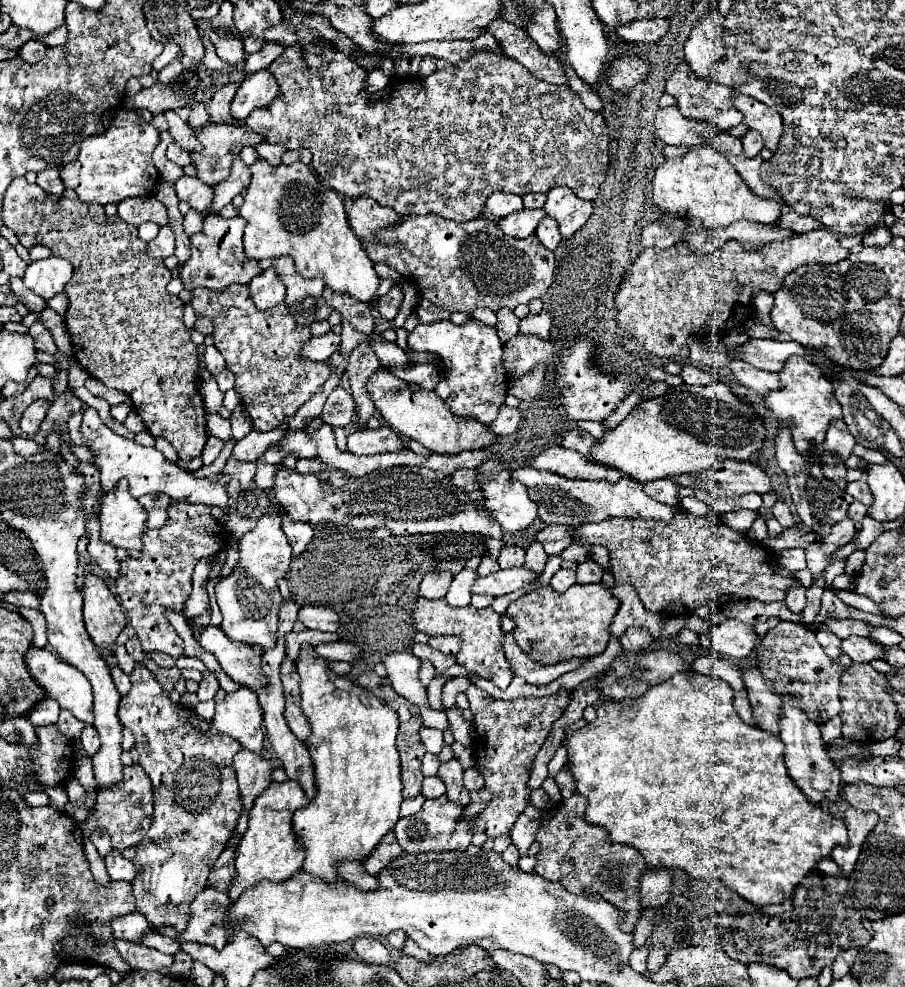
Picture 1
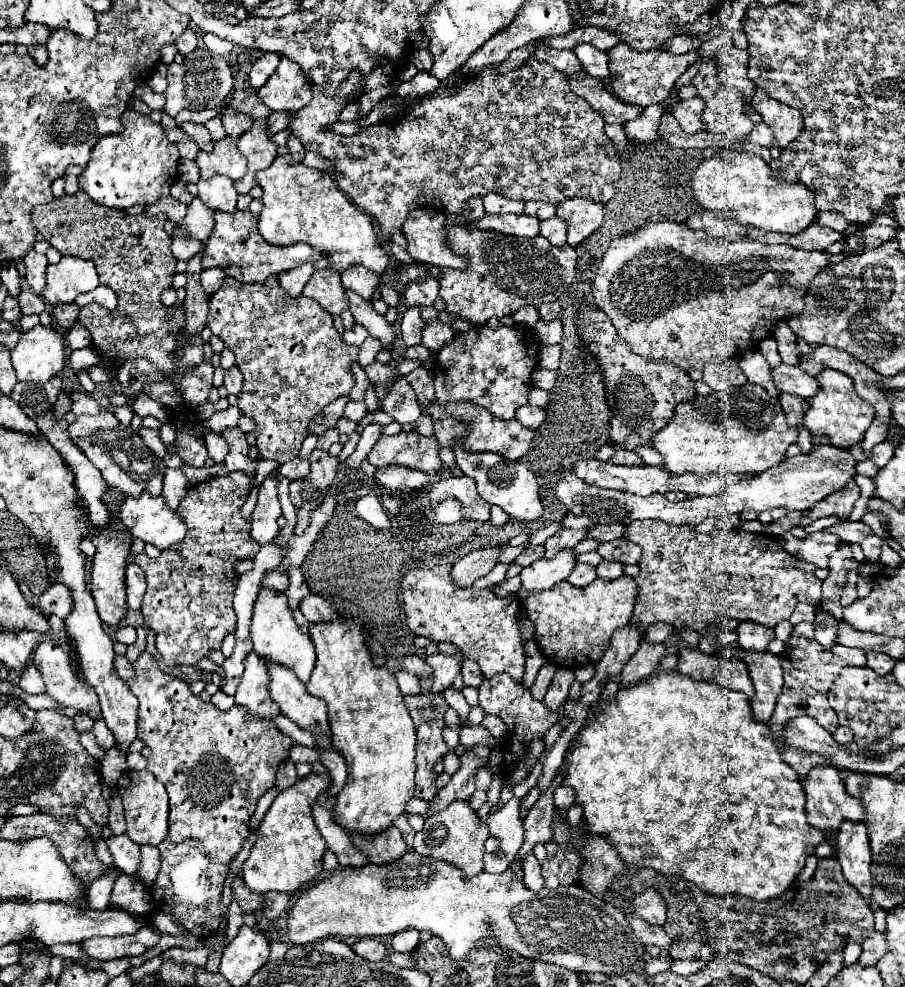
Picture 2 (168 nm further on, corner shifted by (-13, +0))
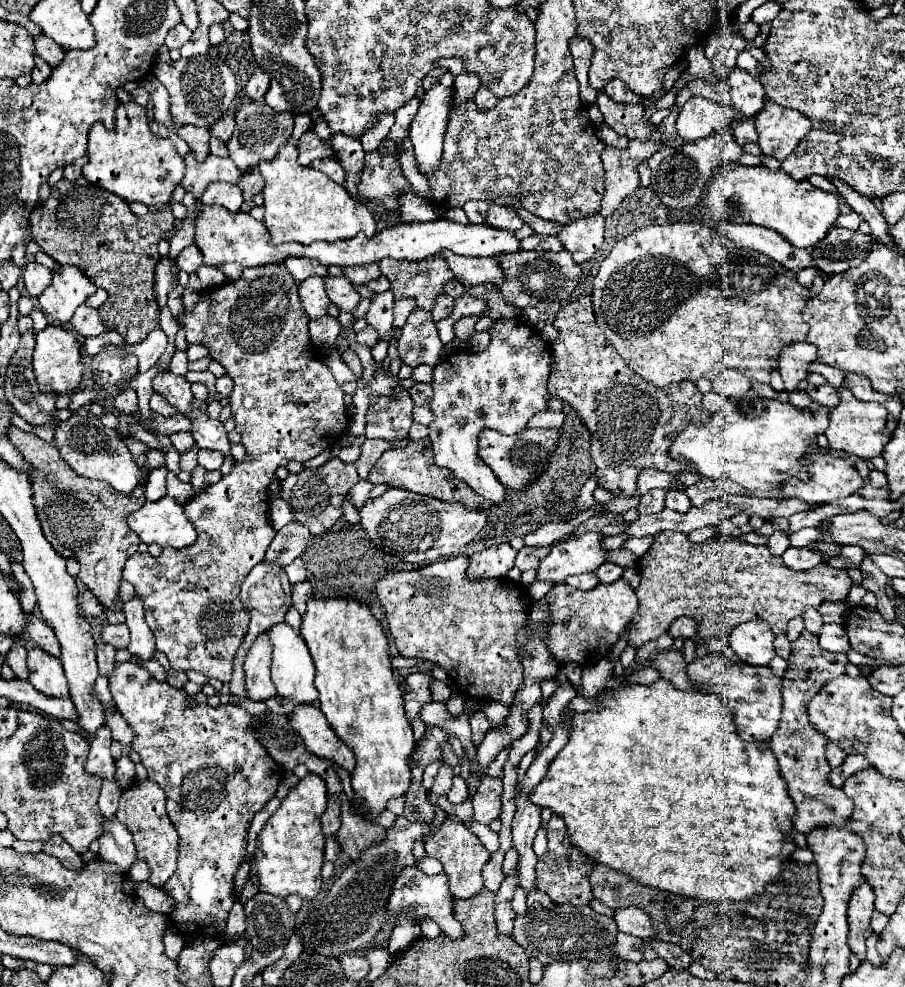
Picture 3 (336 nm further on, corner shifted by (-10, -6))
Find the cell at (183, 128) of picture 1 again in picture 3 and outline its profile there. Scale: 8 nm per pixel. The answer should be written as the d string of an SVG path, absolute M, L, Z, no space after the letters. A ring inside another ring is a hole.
M183 125L179 127L177 135L187 141L191 151L195 153L197 161L203 161L209 155L209 129L205 127L195 127L195 125Z

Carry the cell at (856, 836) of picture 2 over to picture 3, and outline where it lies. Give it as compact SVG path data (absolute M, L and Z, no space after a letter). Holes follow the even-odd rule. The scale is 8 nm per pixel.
M863 879L863 883L855 889L855 895L851 895L849 903L849 947L853 953L857 953L861 961L865 961L865 941L873 933L869 925L869 919L875 911L873 901L875 893L871 891L867 879Z

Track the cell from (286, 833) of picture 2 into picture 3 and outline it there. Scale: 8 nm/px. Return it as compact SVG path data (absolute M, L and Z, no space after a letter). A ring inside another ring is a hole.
M309 773L305 779L301 779L289 795L281 801L279 809L271 815L267 825L257 835L257 849L251 861L251 883L265 893L277 895L281 899L287 899L289 895L299 895L303 901L311 901L319 889L321 889L321 865L323 865L323 847L325 847L325 835L321 831L319 817L323 815L327 807L327 787L325 781L319 775Z

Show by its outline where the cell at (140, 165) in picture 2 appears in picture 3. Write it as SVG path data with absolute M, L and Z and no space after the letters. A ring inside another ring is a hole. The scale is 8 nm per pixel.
M137 103L117 107L113 131L107 131L101 123L95 123L95 127L89 131L87 165L83 167L83 177L89 183L125 199L127 203L139 201L147 207L169 203L171 193L175 185L181 183L183 173L183 157L177 153L175 147L171 147L171 141L159 139L151 133L147 111Z

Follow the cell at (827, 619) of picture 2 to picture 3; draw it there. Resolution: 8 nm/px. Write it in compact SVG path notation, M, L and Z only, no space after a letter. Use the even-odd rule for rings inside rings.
M807 609L803 615L803 621L805 621L805 629L809 631L809 633L819 633L821 631L821 627L823 627L823 619L821 619L821 613L817 611L817 609Z

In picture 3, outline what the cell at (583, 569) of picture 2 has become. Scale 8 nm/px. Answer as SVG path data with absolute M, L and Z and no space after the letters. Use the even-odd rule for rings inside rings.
M581 573L581 575L569 577L565 583L575 587L575 589L593 589L599 583L599 579L597 579L595 573Z

